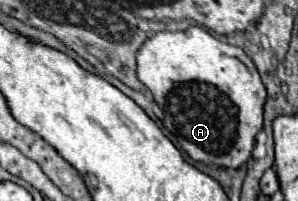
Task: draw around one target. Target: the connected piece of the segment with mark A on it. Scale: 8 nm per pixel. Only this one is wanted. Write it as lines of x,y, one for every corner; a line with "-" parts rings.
192,25
184,31
160,31
152,37
148,37
142,47
138,49
136,53
136,61
138,61
138,79
150,89
154,101
160,105
160,109
164,111
164,127
178,139
178,143
182,145
182,149
196,161
202,161
202,163
214,163
216,167
232,167
232,169
238,169
240,165
244,165
250,157
252,157
252,147
254,147
254,137
256,133
262,129
262,111
264,111
264,99
266,99
266,89
262,85
262,79
256,71
256,65
252,63
252,59
240,49
240,47
234,47
230,43
224,43
224,41
218,41
216,37
212,37
206,29
198,27
198,25

